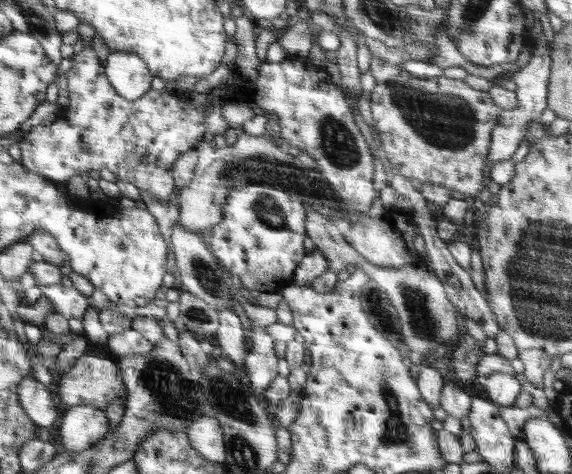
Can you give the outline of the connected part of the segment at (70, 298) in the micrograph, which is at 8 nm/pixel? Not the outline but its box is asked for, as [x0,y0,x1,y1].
[40,282,88,321]

